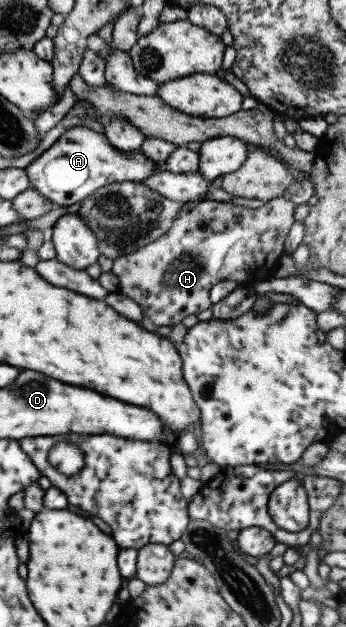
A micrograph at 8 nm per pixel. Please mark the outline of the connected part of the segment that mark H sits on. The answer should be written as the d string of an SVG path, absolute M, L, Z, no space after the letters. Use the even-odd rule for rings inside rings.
M276 197L275 199L270 199L267 203L260 205L254 209L248 207L243 207L239 205L232 205L220 201L209 201L209 200L200 200L200 201L190 201L184 203L180 207L176 219L172 221L172 225L166 233L162 233L160 237L154 239L150 243L147 243L144 247L140 247L128 253L127 255L120 255L113 260L112 263L112 273L116 276L118 280L117 291L124 294L126 297L133 299L138 306L140 306L140 311L142 312L142 317L140 317L140 325L146 329L146 331L155 332L157 327L170 327L181 323L181 319L186 317L186 315L192 315L192 313L197 314L203 309L208 309L208 306L211 304L209 300L209 291L210 286L214 283L218 283L224 278L228 280L234 280L239 286L252 287L254 284L259 284L265 281L274 278L277 266L279 265L279 260L282 255L285 254L284 249L284 239L288 233L290 226L294 223L294 208L295 204L290 201L286 201L283 197Z

